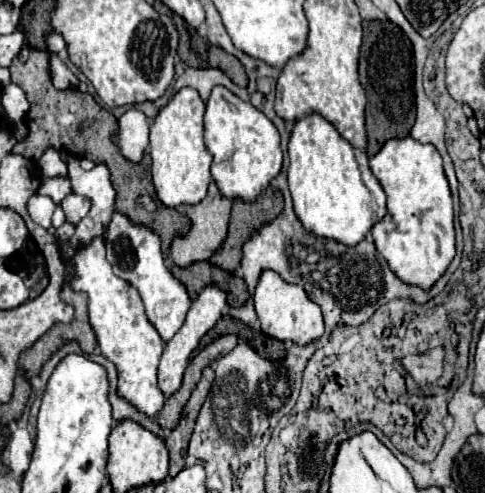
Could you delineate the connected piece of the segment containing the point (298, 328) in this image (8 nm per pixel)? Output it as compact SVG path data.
M263 272L255 290L255 310L261 322L261 330L267 338L279 342L293 342L297 346L307 346L313 340L319 340L325 332L321 308L311 302L303 288L297 284L287 284L277 272Z

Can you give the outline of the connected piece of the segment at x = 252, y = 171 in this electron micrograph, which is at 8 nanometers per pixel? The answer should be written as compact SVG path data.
M215 86L207 102L205 146L213 156L211 178L223 198L253 202L281 172L283 152L279 146L277 128L271 124L271 120L267 120L267 116L263 116L263 112L251 108L251 104L239 100L223 86Z

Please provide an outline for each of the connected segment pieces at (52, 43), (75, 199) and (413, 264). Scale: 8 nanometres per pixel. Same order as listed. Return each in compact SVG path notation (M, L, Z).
M53 32L53 34L46 36L45 43L47 50L51 50L51 52L61 52L61 50L65 48L65 40L63 40L63 36L57 34L57 32Z
M69 194L65 200L63 200L63 204L61 204L61 208L63 208L63 212L65 212L65 218L67 218L67 222L71 222L71 224L77 224L83 216L87 216L87 208L89 208L91 204L87 204L87 200L83 200L83 196L75 196L75 194Z
M407 136L403 140L385 142L385 146L369 160L369 168L387 194L387 216L381 222L377 222L373 228L375 246L399 280L429 292L433 284L445 274L447 266L455 256L453 198L451 198L449 182L443 172L441 156L433 144L421 144L411 136Z

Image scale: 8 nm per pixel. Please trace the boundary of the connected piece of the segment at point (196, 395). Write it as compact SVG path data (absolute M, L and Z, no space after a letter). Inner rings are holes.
M211 368L203 370L201 382L197 384L195 392L191 394L191 400L187 402L187 408L183 410L183 420L177 424L177 428L169 434L169 438L165 440L165 446L169 450L169 476L177 476L183 468L185 468L185 458L187 458L187 446L191 440L191 432L195 428L195 420L197 414L211 390L215 372Z

